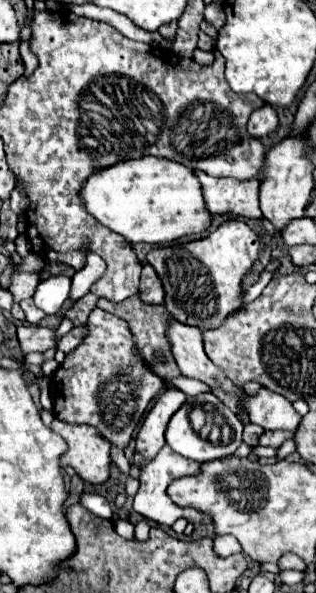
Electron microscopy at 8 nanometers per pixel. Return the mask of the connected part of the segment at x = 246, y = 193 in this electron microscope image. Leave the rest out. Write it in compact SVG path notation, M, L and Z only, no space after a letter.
M194 171L202 183L202 195L210 213L234 213L238 217L262 217L258 205L258 181L256 179L232 179L210 177L204 171Z

